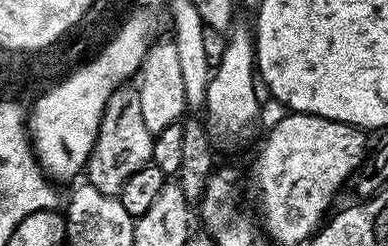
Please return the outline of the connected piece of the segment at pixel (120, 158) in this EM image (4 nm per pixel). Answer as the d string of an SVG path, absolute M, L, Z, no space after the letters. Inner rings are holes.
M116 88L115 93L107 101L107 106L101 119L99 134L93 143L93 151L89 155L85 170L86 184L93 186L97 191L101 191L101 195L109 195L110 197L118 197L119 192L125 187L125 183L129 183L129 179L133 175L137 175L137 171L141 171L141 167L151 164L153 143L155 142L149 127L145 127L145 118L141 115L141 99L139 98L138 88L123 88Z

